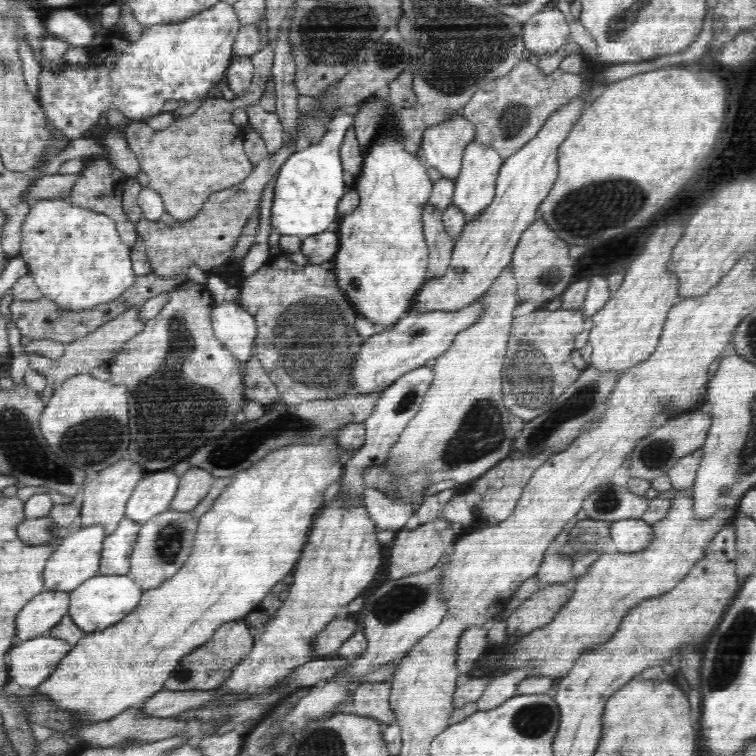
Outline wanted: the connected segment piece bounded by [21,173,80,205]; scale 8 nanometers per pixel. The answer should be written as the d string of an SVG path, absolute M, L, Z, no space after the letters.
M80 174L47 175L33 182L21 195L21 200L33 205L39 199L63 198L70 194L71 188L78 182Z

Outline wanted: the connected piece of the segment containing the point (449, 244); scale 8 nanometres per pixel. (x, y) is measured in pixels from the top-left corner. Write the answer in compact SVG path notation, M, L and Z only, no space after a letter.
M428 202L422 209L424 232L426 232L426 242L429 249L430 268L428 268L428 278L441 277L451 263L455 240L453 240L444 228L442 222L443 210L434 207Z

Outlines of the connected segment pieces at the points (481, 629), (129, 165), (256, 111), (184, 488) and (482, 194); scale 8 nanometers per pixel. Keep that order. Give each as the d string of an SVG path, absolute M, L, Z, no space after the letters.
M489 619L486 625L472 626L462 632L457 649L457 661L455 662L461 680L472 674L476 661L484 656L484 652L489 647L487 634L493 626L492 619Z
M113 128L113 130L114 132L108 132L104 136L104 146L110 154L110 158L107 160L118 171L128 175L128 178L135 178L141 170L138 158L136 158L134 151L129 149L128 140L124 138L124 134L116 132L116 130L122 130L122 128Z
M250 106L246 113L248 113L247 121L262 137L270 155L277 153L282 146L285 146L286 135L283 132L280 118L275 113L265 112L260 106Z
M190 467L180 476L179 487L169 508L178 512L194 510L210 490L215 476L199 467Z
M471 141L468 148L464 149L461 160L460 174L454 180L453 204L462 210L466 220L477 220L493 201L496 180L504 161L502 157L498 156L496 149L491 149L490 146L480 146L478 142L474 141Z

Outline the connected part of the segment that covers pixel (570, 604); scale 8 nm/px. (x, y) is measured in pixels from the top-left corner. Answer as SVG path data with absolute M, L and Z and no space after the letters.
M676 491L666 516L651 526L654 538L644 550L633 553L602 553L590 566L589 572L582 574L582 578L578 578L571 585L572 597L562 606L554 621L542 628L532 630L529 634L522 635L522 640L518 644L514 644L506 652L506 656L502 656L500 660L494 660L494 668L506 670L506 672L526 668L527 676L530 677L540 675L550 676L556 680L561 679L574 666L578 658L588 652L588 649L596 649L597 646L605 645L620 628L622 620L629 616L630 610L636 609L638 605L642 604L642 601L658 598L673 590L678 582L681 582L690 572L690 568L703 557L714 535L726 525L730 525L737 512L737 509L722 509L709 519L700 521L694 517L689 491Z

